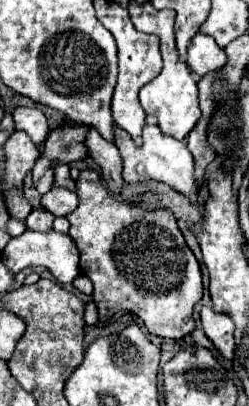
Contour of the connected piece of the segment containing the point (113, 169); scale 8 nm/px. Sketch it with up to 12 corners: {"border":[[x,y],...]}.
{"border":[[90,128],[86,146],[114,194],[124,188],[116,144]]}

